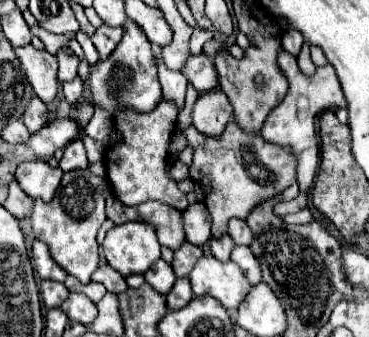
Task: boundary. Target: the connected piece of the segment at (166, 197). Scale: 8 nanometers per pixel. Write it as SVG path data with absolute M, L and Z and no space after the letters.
M161 100L157 108L149 114L135 114L125 112L115 118L115 128L121 136L119 144L111 146L105 152L105 166L107 166L107 180L113 188L113 194L125 206L137 206L147 200L165 202L177 210L185 210L189 206L185 194L177 188L175 180L167 176L167 162L169 162L169 138L175 130L175 104L167 104Z

